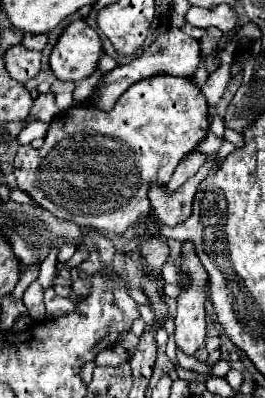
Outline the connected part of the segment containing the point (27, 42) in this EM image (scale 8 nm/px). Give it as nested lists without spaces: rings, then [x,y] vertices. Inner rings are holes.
[[[25,33],[23,39],[21,39],[21,45],[25,45],[27,49],[37,49],[37,51],[43,51],[47,43],[47,35],[33,35],[33,33]]]

